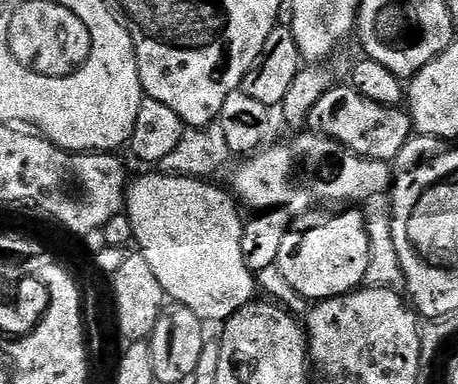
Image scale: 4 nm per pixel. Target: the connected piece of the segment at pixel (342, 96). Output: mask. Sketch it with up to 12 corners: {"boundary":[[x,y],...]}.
{"boundary":[[349,84],[328,90],[308,125],[360,158],[388,163],[414,133],[404,109]]}

